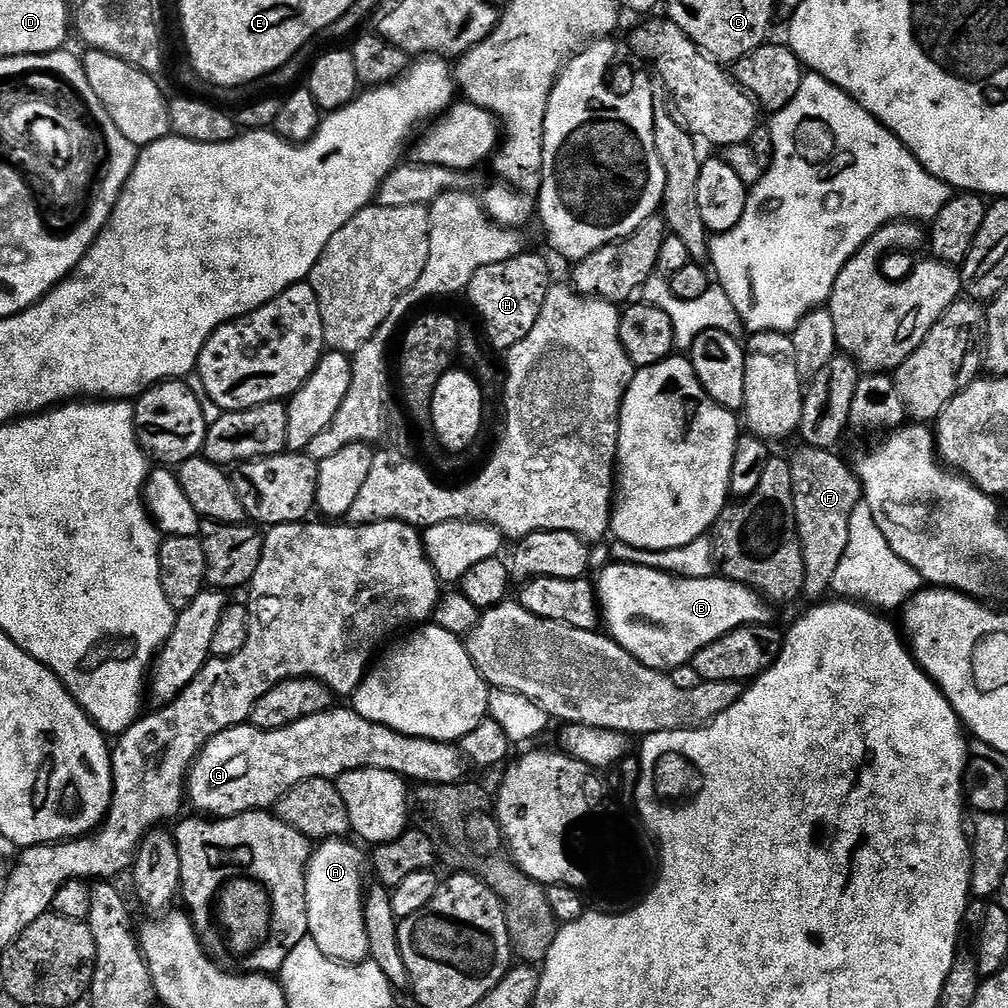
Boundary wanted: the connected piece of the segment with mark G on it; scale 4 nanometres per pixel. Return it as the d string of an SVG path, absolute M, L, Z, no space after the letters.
M333 706L325 712L295 720L285 728L265 730L255 728L251 722L245 722L230 730L222 730L222 734L214 734L214 738L206 742L206 746L196 755L196 760L188 769L186 800L204 818L240 816L243 812L271 809L291 788L298 786L298 782L314 778L335 781L342 774L363 768L393 772L403 776L405 781L416 780L417 785L459 784L465 779L466 761L455 743L407 736L378 722L362 718L362 714L358 714L351 706Z

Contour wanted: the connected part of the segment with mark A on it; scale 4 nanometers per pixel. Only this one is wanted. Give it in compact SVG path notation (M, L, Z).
M347 839L326 840L315 845L310 859L308 859L308 873L306 874L306 918L308 919L308 936L314 942L318 942L318 950L326 954L328 959L337 960L339 964L360 964L369 959L368 939L366 938L366 922L364 921L364 898L366 895L366 883L364 884L363 872L366 872L366 856L359 852L352 844L347 844Z

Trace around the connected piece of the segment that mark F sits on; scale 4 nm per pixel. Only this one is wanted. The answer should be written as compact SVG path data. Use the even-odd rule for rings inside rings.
M801 445L793 456L789 457L791 466L791 484L795 496L795 518L796 527L799 530L799 540L802 546L803 556L803 597L807 603L821 603L831 591L835 571L846 552L846 546L849 545L849 524L850 517L857 504L861 503L863 497L863 488L860 485L860 479L855 471L836 455L835 451L820 447L810 447Z

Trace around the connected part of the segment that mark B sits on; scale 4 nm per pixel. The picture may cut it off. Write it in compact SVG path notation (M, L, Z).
M617 561L612 562L612 565L606 567L599 578L596 578L596 589L597 603L600 605L601 619L604 627L606 626L607 635L632 657L638 658L643 665L660 671L671 672L689 665L698 650L736 629L773 623L773 607L759 592L746 587L745 584L714 574L706 579L690 579L673 576L672 573L662 572L657 568Z

